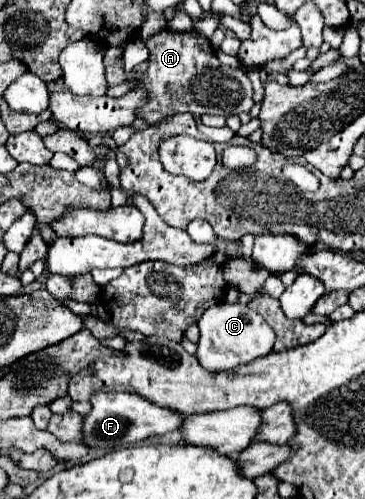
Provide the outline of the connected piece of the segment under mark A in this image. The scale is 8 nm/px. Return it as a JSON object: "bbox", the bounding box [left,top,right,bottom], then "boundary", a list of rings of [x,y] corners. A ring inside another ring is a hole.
{"bbox":[105,30,253,126],"boundary":[[[161,30],[153,34],[145,46],[149,48],[149,68],[143,74],[125,72],[125,68],[119,64],[123,46],[109,46],[105,52],[105,80],[107,86],[117,86],[125,80],[137,80],[139,84],[135,88],[147,90],[147,102],[135,112],[135,116],[145,120],[149,126],[157,126],[163,118],[179,112],[189,112],[199,118],[203,114],[231,116],[249,112],[253,108],[253,88],[247,74],[239,68],[219,66],[211,42],[203,40],[199,32]]]}

